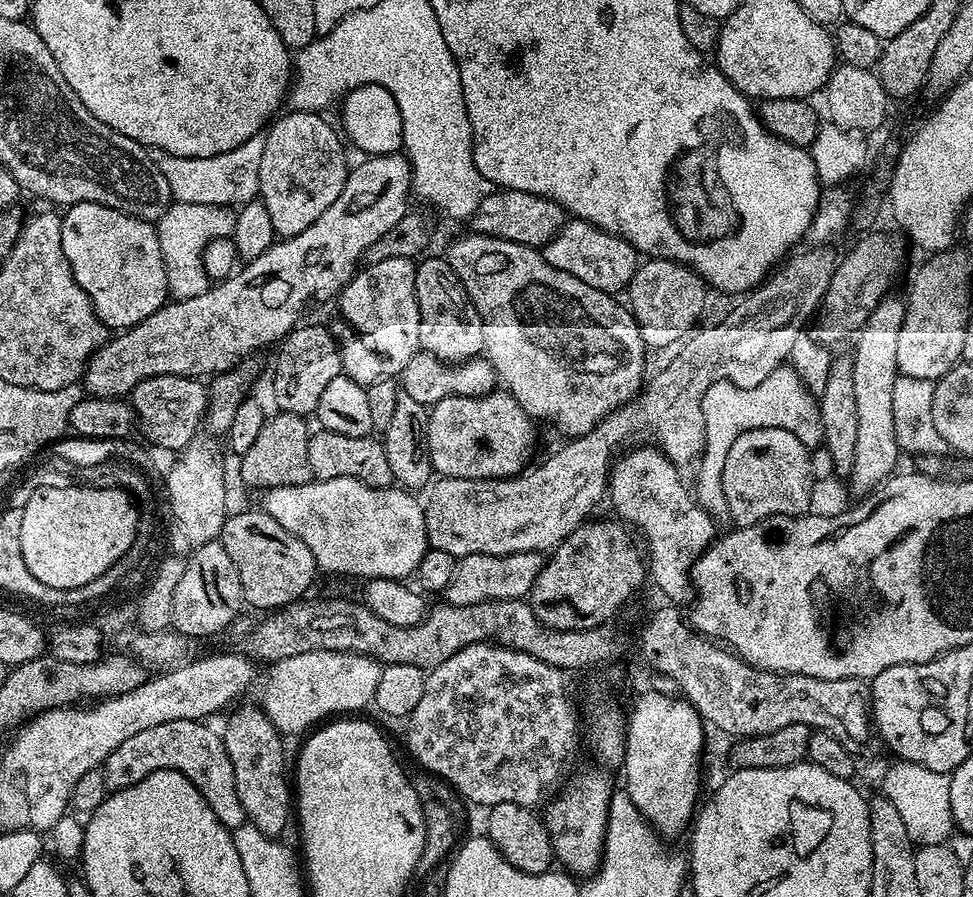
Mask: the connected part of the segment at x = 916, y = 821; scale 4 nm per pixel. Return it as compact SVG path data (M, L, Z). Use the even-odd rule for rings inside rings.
M896 762L884 776L882 795L890 802L894 802L913 845L943 844L949 839L947 836L954 832L950 810L949 773L926 770L917 764Z

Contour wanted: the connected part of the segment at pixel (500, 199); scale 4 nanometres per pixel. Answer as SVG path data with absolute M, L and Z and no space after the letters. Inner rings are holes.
M506 188L489 191L478 210L470 217L471 231L482 236L493 236L506 242L518 242L528 248L543 249L566 223L564 207L545 196L535 196L522 190Z

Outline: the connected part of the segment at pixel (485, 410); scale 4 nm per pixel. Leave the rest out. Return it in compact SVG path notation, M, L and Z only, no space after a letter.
M504 390L488 396L442 398L442 402L431 405L428 413L433 473L445 480L507 480L519 476L529 467L528 459L536 448L535 426L533 417L524 413L522 406Z

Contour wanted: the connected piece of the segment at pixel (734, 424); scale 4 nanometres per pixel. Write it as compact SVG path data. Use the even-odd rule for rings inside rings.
M792 366L774 370L766 382L758 382L753 388L743 388L728 380L714 382L702 400L704 426L702 437L702 490L698 492L699 503L713 517L723 517L726 512L726 498L722 494L722 466L730 446L743 432L755 428L781 428L790 430L809 450L815 449L824 439L824 424L820 420L820 405L817 397L809 391L803 378Z

